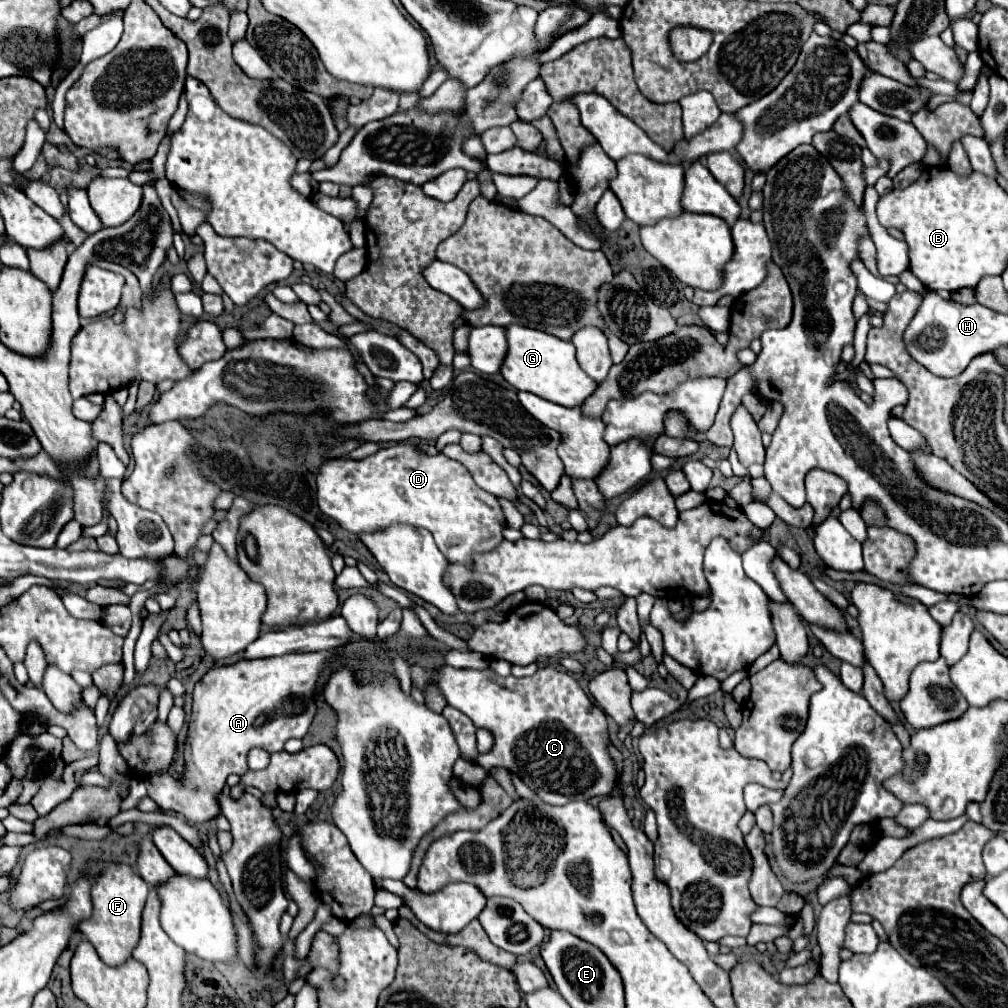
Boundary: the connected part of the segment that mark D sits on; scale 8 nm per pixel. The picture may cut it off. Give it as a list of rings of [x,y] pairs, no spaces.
[[[393,444],[363,460],[339,458],[325,462],[317,474],[317,504],[323,514],[331,516],[339,526],[355,534],[367,534],[375,530],[383,532],[393,524],[427,528],[443,556],[453,564],[471,566],[475,554],[491,552],[503,542],[501,530],[505,528],[505,516],[499,498],[479,488],[471,472],[459,460],[447,458],[445,454],[419,456],[411,444]]]

